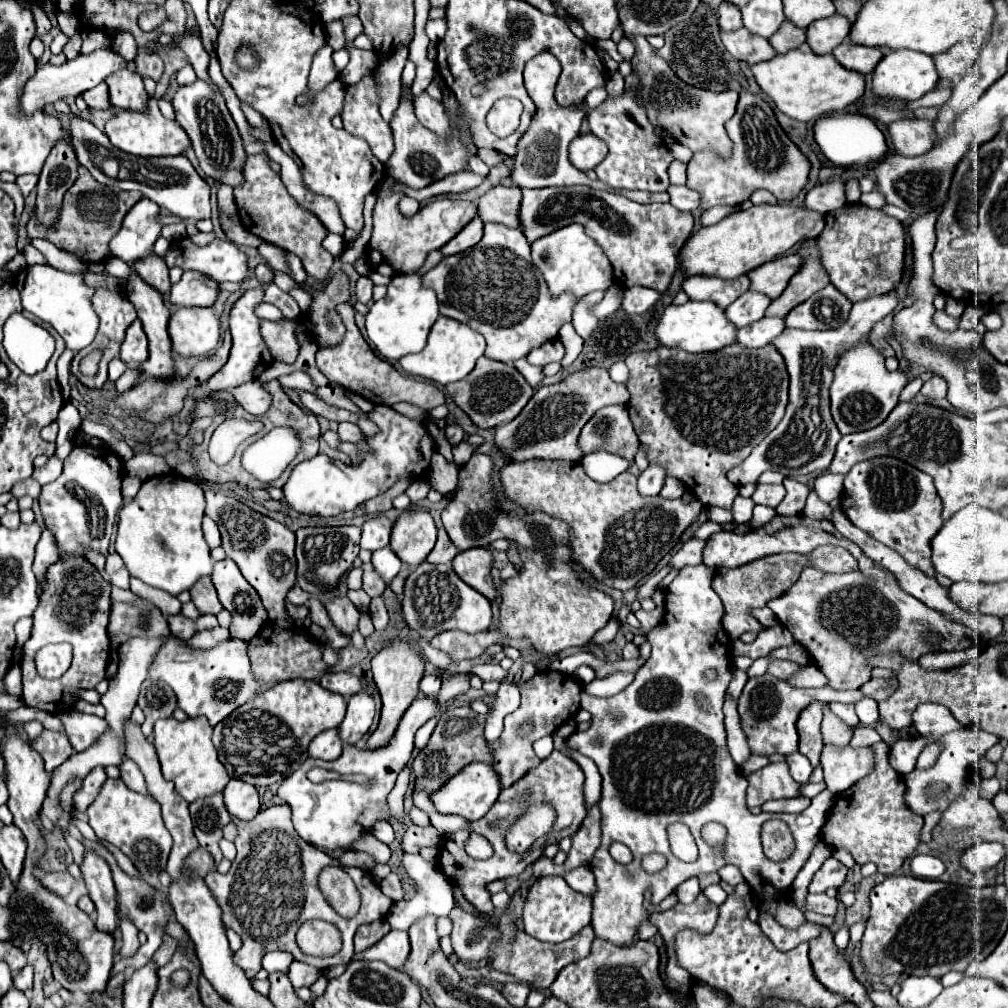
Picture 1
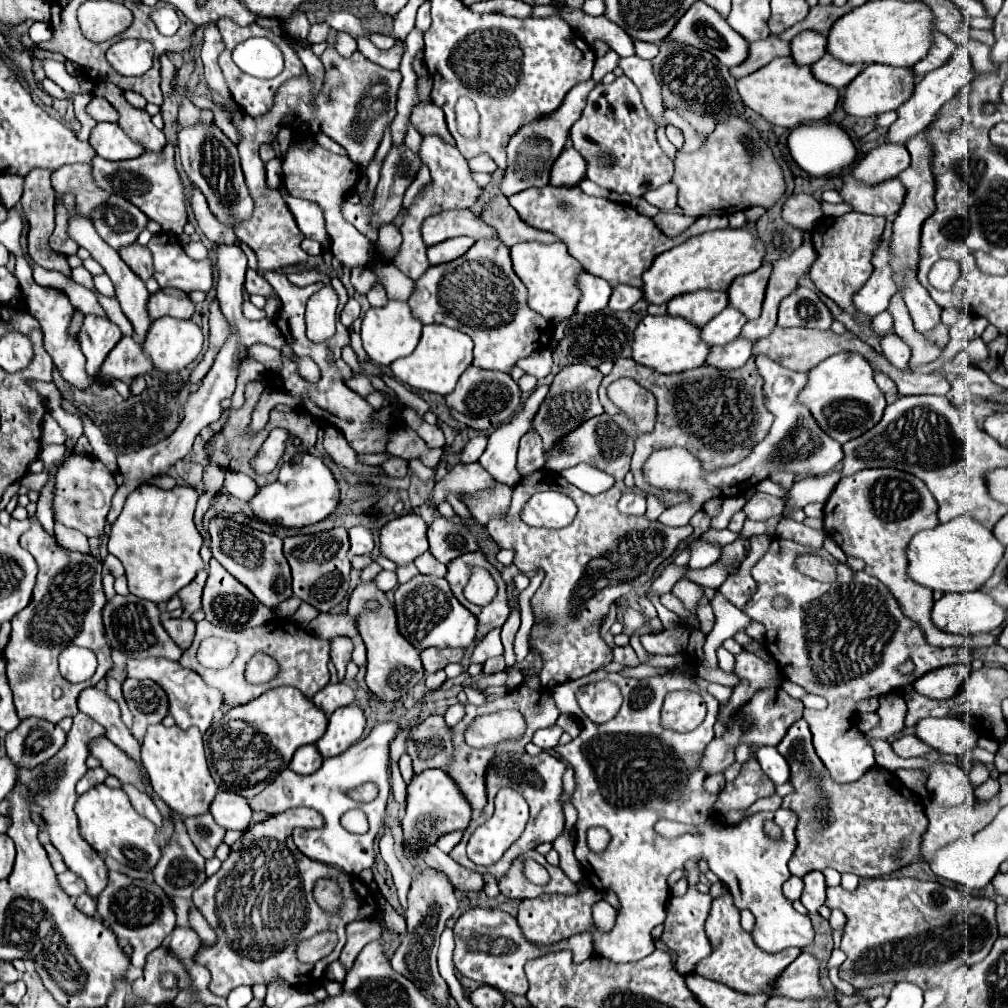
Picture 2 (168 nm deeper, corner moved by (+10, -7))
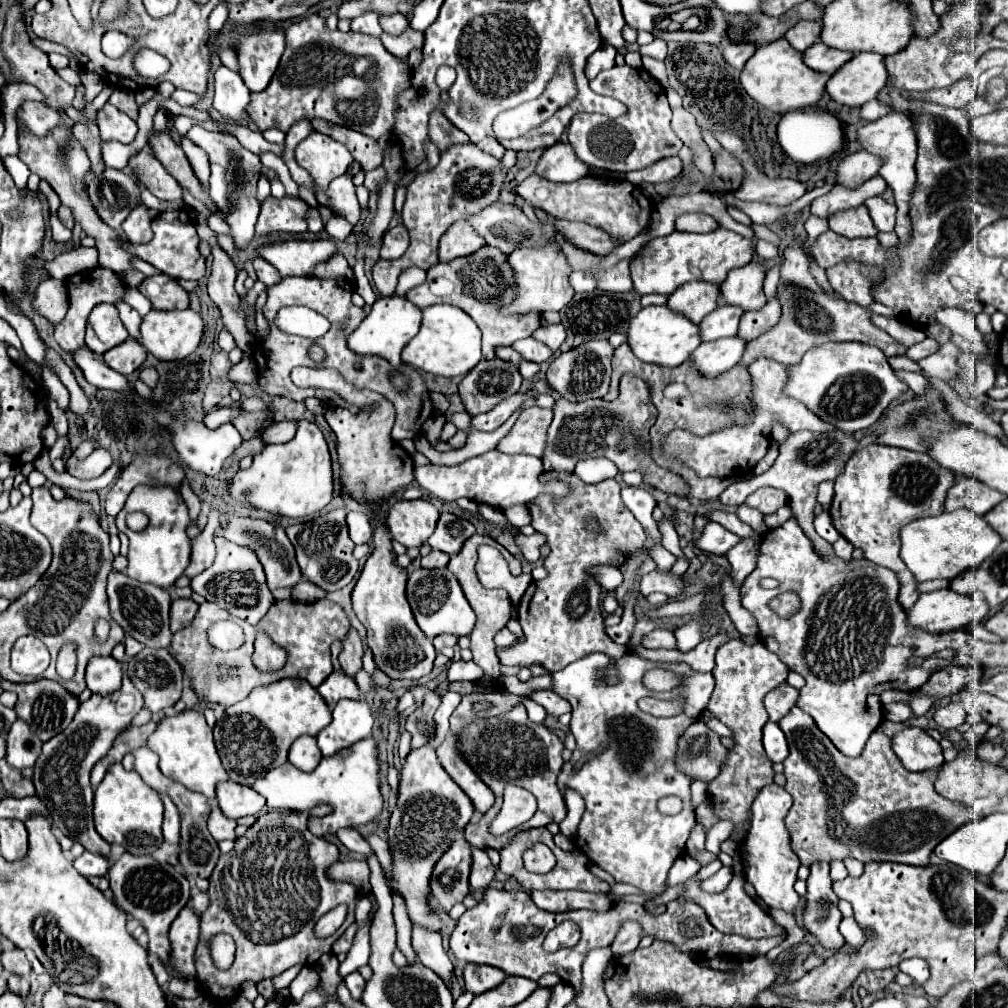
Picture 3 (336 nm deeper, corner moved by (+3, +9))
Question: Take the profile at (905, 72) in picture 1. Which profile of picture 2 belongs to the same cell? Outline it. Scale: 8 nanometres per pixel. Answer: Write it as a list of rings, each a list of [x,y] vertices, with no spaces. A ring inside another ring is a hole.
[[[870,64],[864,66],[864,70],[844,88],[842,94],[842,108],[846,114],[868,118],[878,116],[888,110],[896,110],[900,104],[904,104],[914,92],[914,74],[910,68],[894,68],[886,64]]]

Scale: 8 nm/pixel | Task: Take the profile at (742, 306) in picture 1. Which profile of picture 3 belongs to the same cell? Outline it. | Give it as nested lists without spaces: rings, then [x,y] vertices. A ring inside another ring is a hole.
[[[723,304],[723,306],[715,308],[713,312],[709,312],[703,318],[703,322],[699,324],[703,342],[717,340],[723,336],[735,336],[739,330],[741,316],[743,316],[743,310],[739,306],[731,306],[731,304]]]

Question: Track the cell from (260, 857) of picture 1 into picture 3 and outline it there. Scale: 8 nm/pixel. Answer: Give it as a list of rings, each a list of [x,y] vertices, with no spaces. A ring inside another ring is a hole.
[[[319,804],[307,812],[267,812],[267,814],[261,814],[255,820],[255,824],[245,832],[245,836],[235,840],[235,848],[229,854],[223,854],[219,858],[219,862],[209,878],[209,900],[211,902],[209,902],[209,908],[201,914],[203,936],[201,936],[197,950],[195,950],[195,966],[197,966],[199,980],[201,980],[199,984],[209,998],[213,998],[217,1002],[229,1002],[239,992],[239,986],[245,980],[261,982],[265,978],[273,978],[273,976],[285,972],[287,968],[291,968],[295,964],[315,966],[323,954],[331,952],[333,942],[355,922],[357,898],[349,898],[347,886],[343,886],[327,876],[329,866],[339,860],[337,846],[323,840],[323,838],[313,836],[307,830],[309,816],[325,816],[329,812],[331,812],[331,808],[327,804]],[[339,904],[349,906],[347,922],[343,922],[343,926],[333,936],[319,940],[315,936],[317,920]],[[223,932],[231,934],[235,940],[235,946],[237,946],[235,960],[233,960],[233,966],[229,970],[215,968],[211,952],[209,952],[211,936],[217,936]]]

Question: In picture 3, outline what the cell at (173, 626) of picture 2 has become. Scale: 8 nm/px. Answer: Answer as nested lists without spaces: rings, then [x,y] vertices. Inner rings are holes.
[[[189,598],[189,600],[173,600],[171,602],[171,632],[179,632],[183,628],[187,628],[195,614],[197,614],[199,606]]]

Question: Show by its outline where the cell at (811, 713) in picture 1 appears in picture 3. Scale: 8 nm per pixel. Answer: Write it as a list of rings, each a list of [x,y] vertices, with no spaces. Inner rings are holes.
[[[793,706],[789,710],[789,714],[779,722],[779,726],[785,732],[787,742],[789,742],[789,756],[783,762],[785,778],[787,778],[785,790],[793,796],[793,806],[791,806],[785,822],[787,822],[787,828],[791,832],[791,848],[799,856],[803,866],[811,866],[813,862],[819,862],[819,860],[825,860],[825,862],[845,860],[849,856],[855,858],[855,860],[861,860],[861,862],[875,862],[875,860],[883,862],[885,860],[885,862],[901,862],[901,864],[911,864],[911,866],[925,866],[925,864],[929,864],[929,856],[931,856],[933,848],[941,840],[945,840],[945,836],[953,834],[961,824],[965,824],[965,822],[969,822],[973,818],[971,812],[965,812],[965,808],[961,808],[961,804],[949,804],[949,800],[945,800],[943,796],[937,796],[937,792],[933,790],[933,776],[937,776],[937,770],[933,770],[933,772],[909,772],[907,768],[903,768],[901,760],[897,758],[897,754],[891,748],[891,738],[883,730],[875,730],[873,732],[873,736],[869,738],[861,758],[847,758],[833,746],[833,742],[827,736],[821,736],[821,730],[813,724],[811,716],[807,712],[801,712],[799,706]]]

